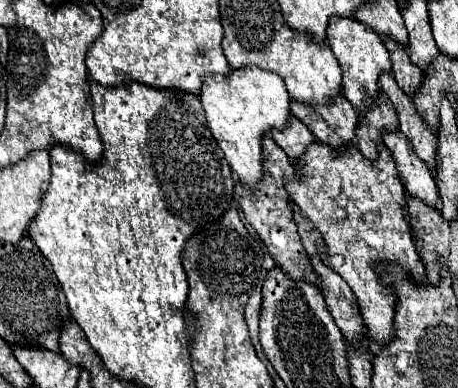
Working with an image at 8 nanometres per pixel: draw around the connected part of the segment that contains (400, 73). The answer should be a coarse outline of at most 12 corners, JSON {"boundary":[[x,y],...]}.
{"boundary":[[383,39],[397,85],[411,97],[423,81],[403,45]]}

